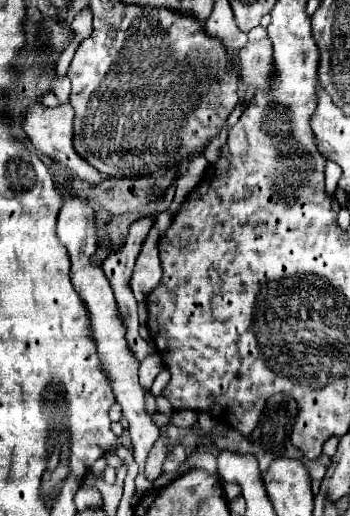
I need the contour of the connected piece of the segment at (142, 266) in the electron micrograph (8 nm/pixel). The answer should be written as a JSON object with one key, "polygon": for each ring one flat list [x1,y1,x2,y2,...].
{"polygon":[[153,225,143,241,143,249,137,257,133,277,129,281,129,287,137,299,137,303,143,303,147,295,159,285,161,281,161,263,159,263,159,251,157,251,157,239,159,229]]}

